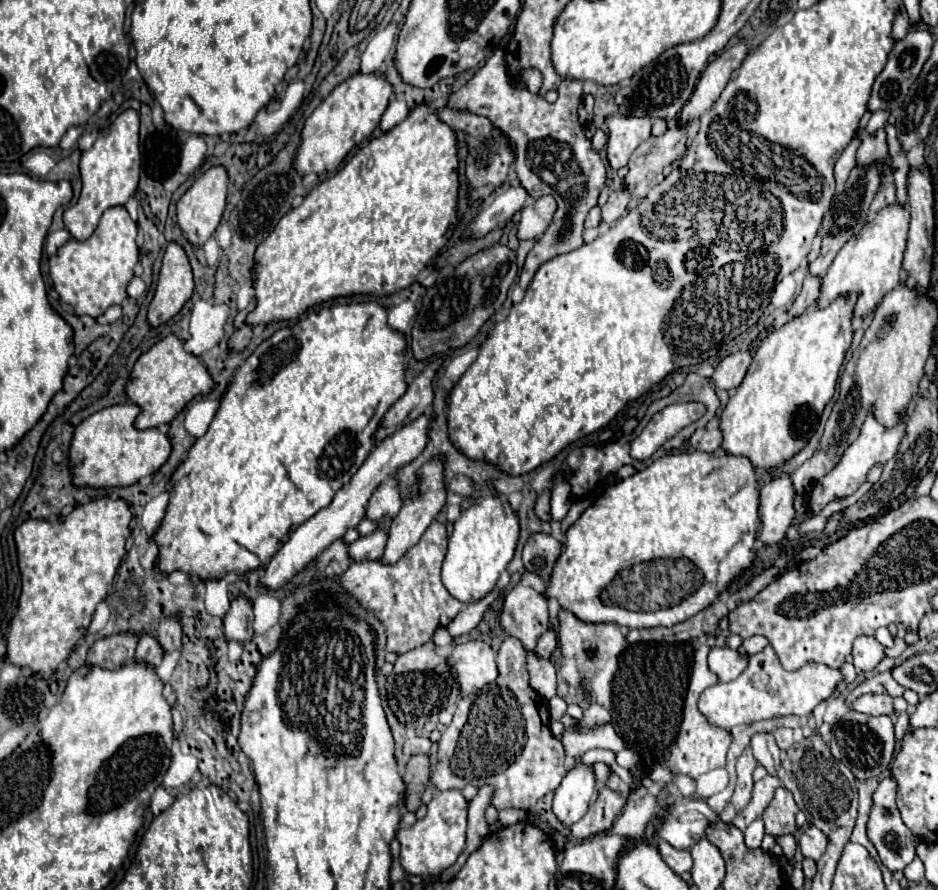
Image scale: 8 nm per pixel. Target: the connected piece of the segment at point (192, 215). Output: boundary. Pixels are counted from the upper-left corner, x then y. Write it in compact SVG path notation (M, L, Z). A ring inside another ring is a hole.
M212 166L202 176L198 176L194 180L194 184L180 198L180 202L178 202L178 224L194 246L202 246L218 228L224 206L226 206L226 186L228 186L226 168L224 166Z

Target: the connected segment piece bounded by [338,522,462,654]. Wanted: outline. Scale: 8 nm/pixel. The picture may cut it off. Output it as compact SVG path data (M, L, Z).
M432 522L422 534L420 542L412 546L396 564L388 566L380 560L370 560L362 564L352 564L338 580L340 588L356 598L356 602L372 612L386 630L386 652L404 654L430 642L436 628L446 626L462 608L442 584L440 570L446 554L448 532L440 522Z

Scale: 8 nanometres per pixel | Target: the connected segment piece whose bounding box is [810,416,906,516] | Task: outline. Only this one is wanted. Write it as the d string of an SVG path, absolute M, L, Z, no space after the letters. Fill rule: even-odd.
M868 416L862 430L860 430L860 436L858 440L854 440L854 444L850 444L842 456L842 460L832 468L832 472L828 476L824 476L818 484L816 484L816 490L812 490L810 494L810 514L816 516L822 512L822 508L832 502L834 498L846 498L850 494L854 494L862 482L866 482L866 474L868 470L876 464L876 462L886 462L894 456L894 452L898 450L898 444L902 440L902 432L904 432L904 424L898 424L894 428L882 428L882 424L878 424L874 420L874 416Z

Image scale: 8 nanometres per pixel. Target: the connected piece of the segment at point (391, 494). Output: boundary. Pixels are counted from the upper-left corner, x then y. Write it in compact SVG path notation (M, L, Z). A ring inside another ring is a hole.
M388 478L370 496L364 518L372 520L376 524L390 522L398 514L400 508L402 508L402 500L400 500L400 492L398 492L398 482L394 478Z

